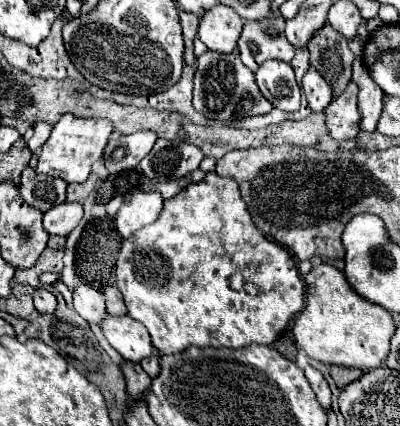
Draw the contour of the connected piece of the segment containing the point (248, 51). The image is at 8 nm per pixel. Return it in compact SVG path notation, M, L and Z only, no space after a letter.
M284 17L246 21L238 39L238 51L242 63L252 71L268 59L292 61L294 49L284 37Z

